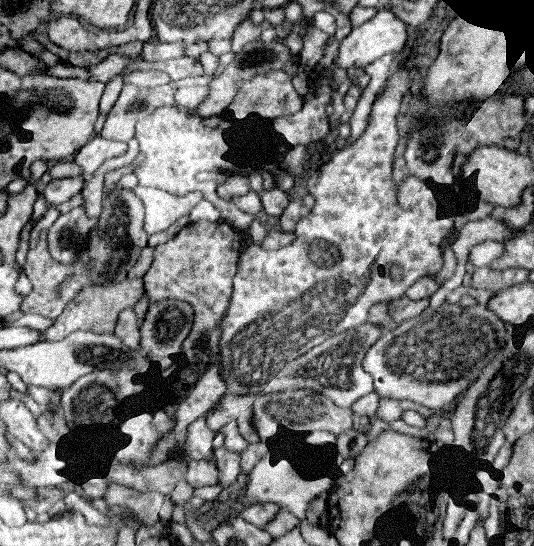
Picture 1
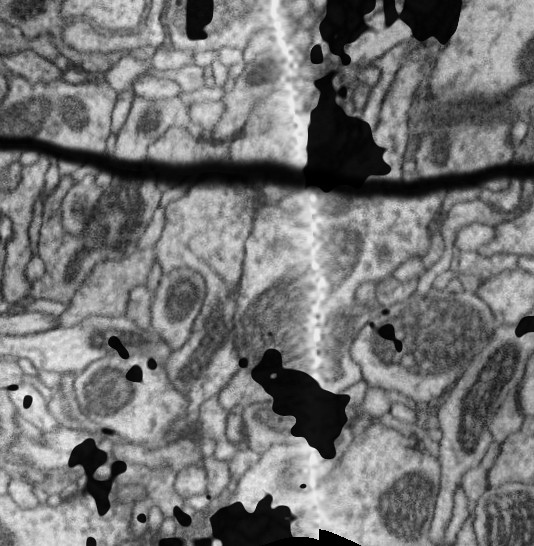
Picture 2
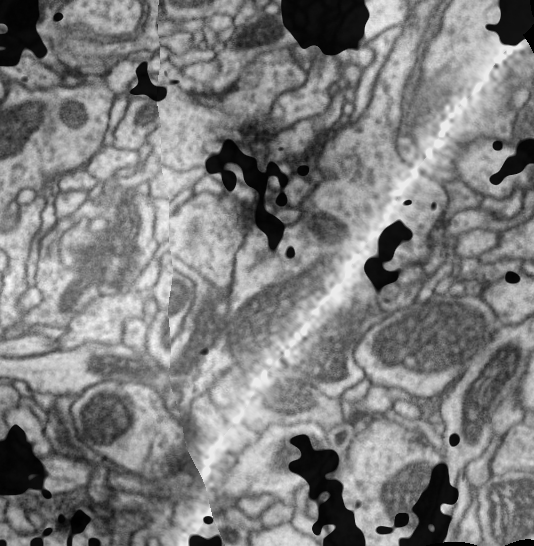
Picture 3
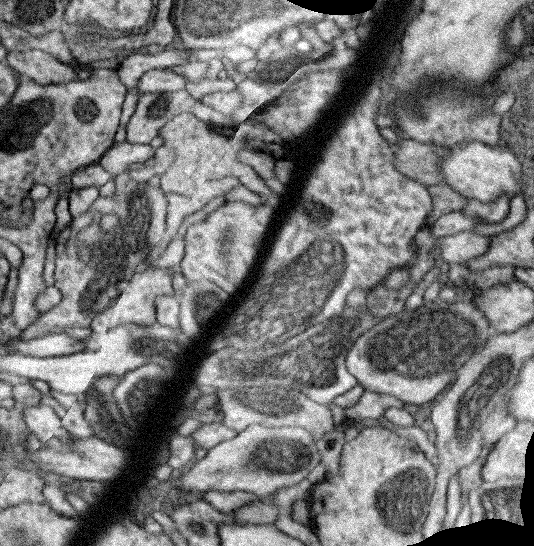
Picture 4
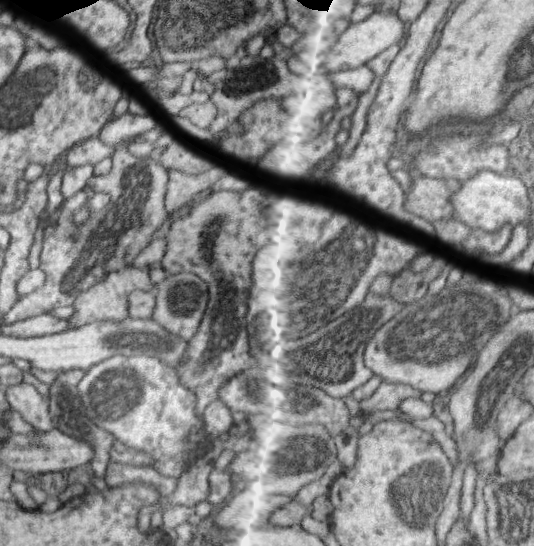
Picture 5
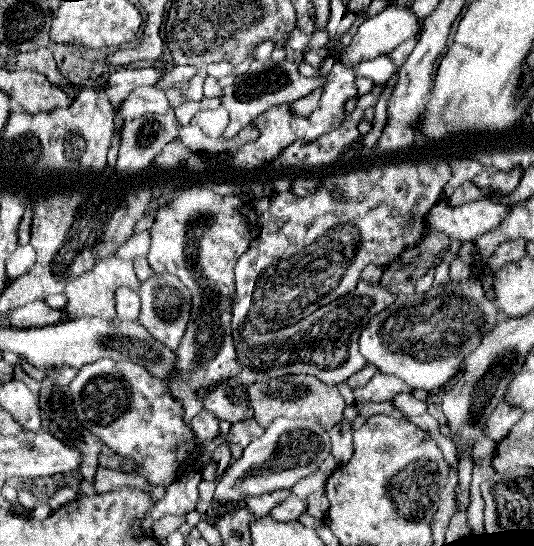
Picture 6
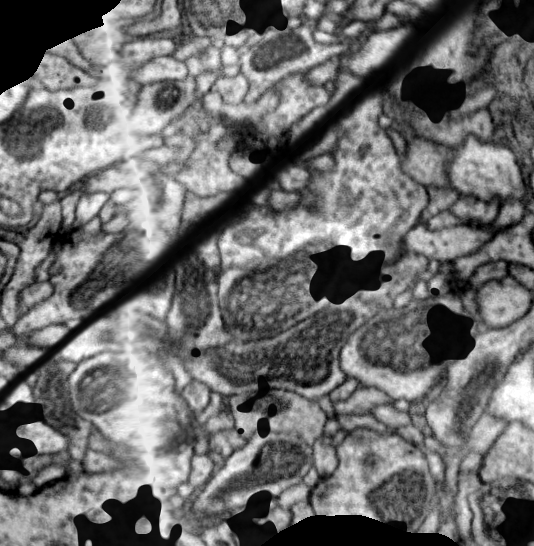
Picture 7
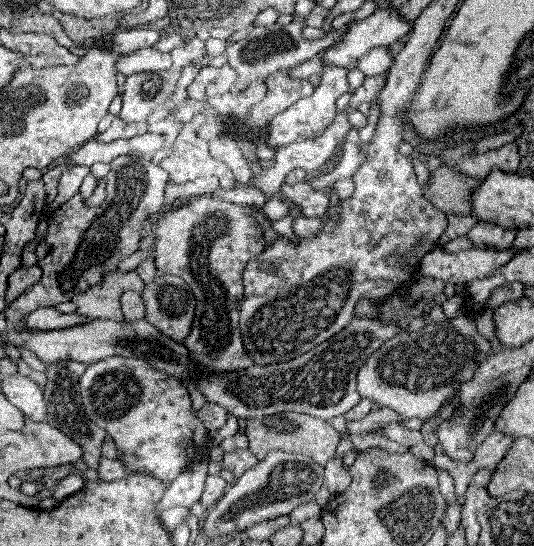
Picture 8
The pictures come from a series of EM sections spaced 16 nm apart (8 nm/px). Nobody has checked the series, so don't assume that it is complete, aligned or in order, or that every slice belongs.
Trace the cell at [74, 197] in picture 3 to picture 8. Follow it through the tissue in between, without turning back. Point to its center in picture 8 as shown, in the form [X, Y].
[71, 181]

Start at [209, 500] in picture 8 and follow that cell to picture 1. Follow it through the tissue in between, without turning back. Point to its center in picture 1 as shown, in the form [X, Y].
[229, 462]

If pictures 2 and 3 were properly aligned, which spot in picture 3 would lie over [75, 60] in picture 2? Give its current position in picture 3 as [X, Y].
[72, 66]

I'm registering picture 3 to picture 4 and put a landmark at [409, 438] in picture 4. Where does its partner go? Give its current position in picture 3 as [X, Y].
[417, 430]

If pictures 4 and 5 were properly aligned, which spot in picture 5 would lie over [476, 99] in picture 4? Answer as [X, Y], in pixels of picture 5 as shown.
[484, 128]

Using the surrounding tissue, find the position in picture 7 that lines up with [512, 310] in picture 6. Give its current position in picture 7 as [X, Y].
[493, 321]

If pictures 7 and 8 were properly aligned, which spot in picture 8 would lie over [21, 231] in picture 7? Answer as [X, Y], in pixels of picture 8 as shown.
[6, 210]

